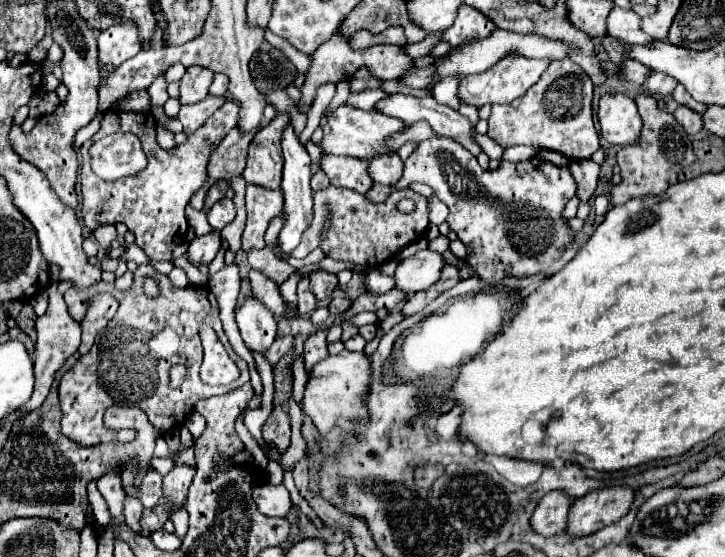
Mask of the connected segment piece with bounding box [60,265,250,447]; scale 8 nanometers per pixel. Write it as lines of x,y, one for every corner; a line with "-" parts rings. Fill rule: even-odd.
140,265
134,273
134,283
128,291
118,291
114,283
96,283
86,289
68,289
64,293
64,301
68,305
68,313
74,319
82,319
86,313
86,301
96,293
110,293
120,301
120,309
116,311
114,319
110,319
108,327
102,329
90,349
88,355
82,355
80,361
72,369
68,369
60,381
60,407
62,407
62,433
80,443
80,445
98,445
108,441
132,441
136,433
132,429
112,431
104,425
104,411
110,405
134,405
148,415
148,421
158,427
160,431
170,431
186,423
190,413
194,411
196,401
212,395
224,395
232,389
242,387
250,381
248,365
234,353
228,337
222,329
222,321
218,317
218,301
208,287
174,287
166,275
156,273
148,265
-
152,277
158,283
160,293
156,297
148,297
144,293
144,279
-
202,323
210,323
218,333
224,349
228,351
230,359
238,365
240,377
226,387
210,387
200,381
198,369
202,363
202,343
198,329
-
176,363
190,365
186,381
180,389
170,389
168,385
168,371

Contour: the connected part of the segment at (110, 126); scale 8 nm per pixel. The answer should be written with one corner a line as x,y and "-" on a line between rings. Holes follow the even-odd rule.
226,99
226,103
196,133
192,133
186,143
176,145
170,151
164,151
156,143
152,113
126,113
126,111
106,113
102,117
100,129
94,133
94,137
88,139
80,147
80,153
82,153
80,219
82,219
82,223
90,231
94,231
100,225
124,223
136,235
138,247
150,259
172,261
172,249
178,243
186,241
184,237
188,231
188,221
184,215
184,207
190,201
190,197
200,189
200,185
206,181
208,155
228,135
228,131
236,127
236,119
238,119
238,103
234,99
-
114,131
134,133
142,143
148,165
142,171
138,171
136,175
128,175
128,177
122,177
116,181
98,181
96,173
92,173
92,169
90,169
88,149
94,141
102,139
102,135
108,135

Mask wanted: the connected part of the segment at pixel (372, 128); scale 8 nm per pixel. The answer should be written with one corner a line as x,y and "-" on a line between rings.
348,105
336,107
328,113
330,133
322,137
318,147
324,155
344,155
344,157
358,157
358,159
372,159
386,149
386,137
394,135
396,131
404,129
404,123
396,117
388,117
376,111
362,111

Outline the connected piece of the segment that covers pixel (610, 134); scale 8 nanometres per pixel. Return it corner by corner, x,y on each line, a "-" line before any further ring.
606,93
598,103
598,121
602,137
610,145
632,145
640,137
642,119
632,97
622,93

